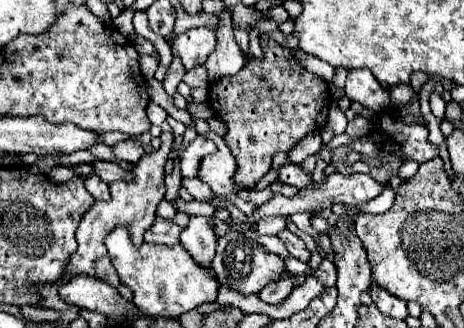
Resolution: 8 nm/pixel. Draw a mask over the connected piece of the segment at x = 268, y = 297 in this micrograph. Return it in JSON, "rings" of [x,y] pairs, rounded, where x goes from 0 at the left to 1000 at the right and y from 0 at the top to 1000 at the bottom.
{"rings":[[[623,845],[619,857],[597,857],[588,869],[575,869],[563,887],[563,912],[575,918],[575,924],[606,924],[606,918],[614,918],[619,899],[627,893],[627,881],[631,881],[631,851],[636,845]]]}

